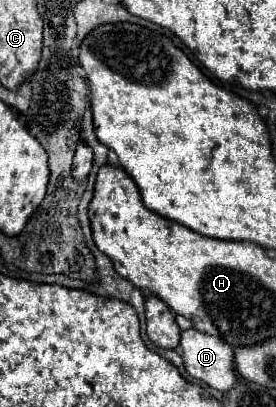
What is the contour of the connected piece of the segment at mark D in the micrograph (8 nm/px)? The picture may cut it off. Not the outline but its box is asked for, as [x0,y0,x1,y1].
[179,329,237,391]

